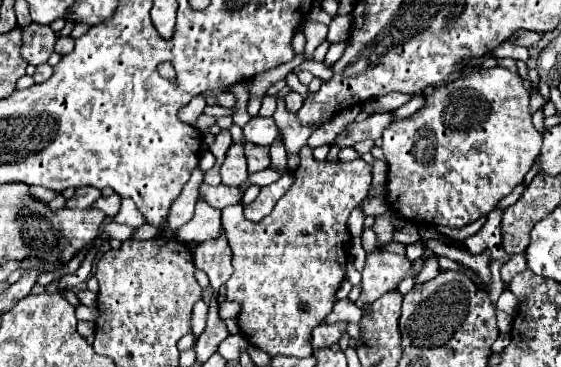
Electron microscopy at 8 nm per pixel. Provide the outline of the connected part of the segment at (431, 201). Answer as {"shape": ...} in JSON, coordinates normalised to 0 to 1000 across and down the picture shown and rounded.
{"shape":[[[898,183],[845,193],[834,210],[820,210],[759,253],[752,297],[684,351],[681,411],[692,444],[688,553],[731,608],[820,624],[870,586],[891,542],[930,499],[963,417],[963,395],[966,368],[948,341],[945,253],[927,204]]]}

